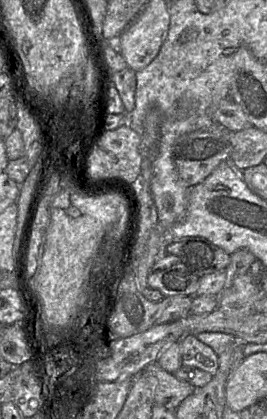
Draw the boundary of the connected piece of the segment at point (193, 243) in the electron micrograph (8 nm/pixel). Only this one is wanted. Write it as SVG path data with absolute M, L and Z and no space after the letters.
M201 237L171 240L164 246L164 252L179 258L199 277L225 270L230 263L230 254Z

